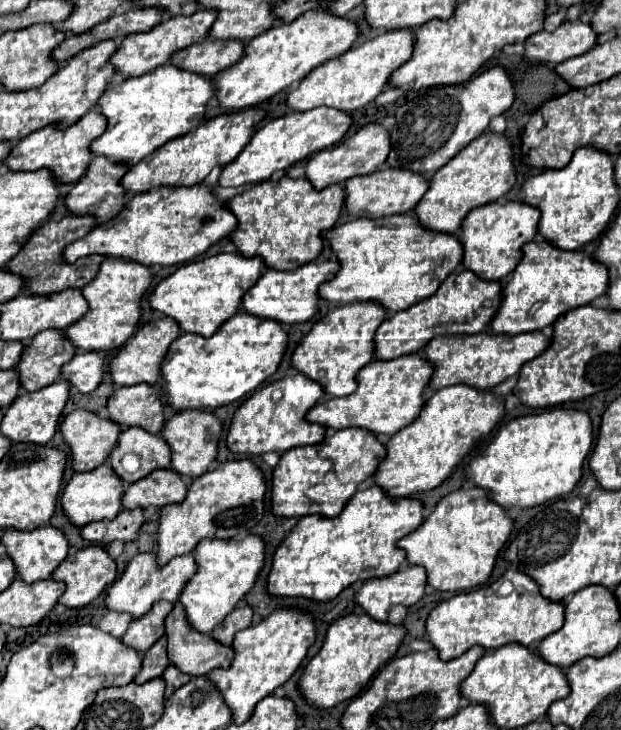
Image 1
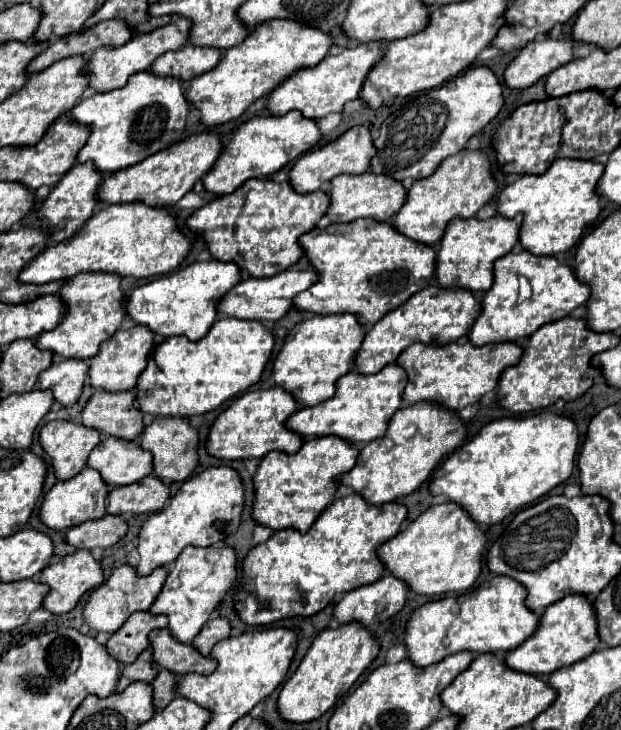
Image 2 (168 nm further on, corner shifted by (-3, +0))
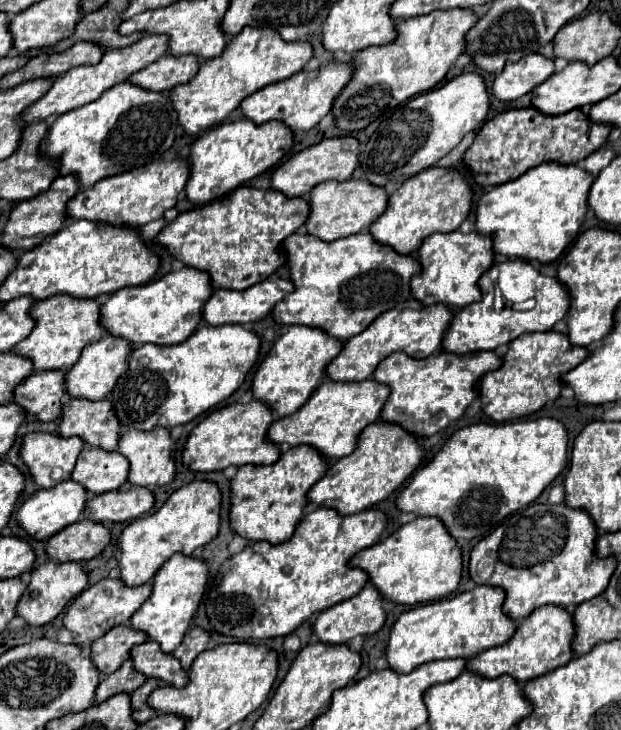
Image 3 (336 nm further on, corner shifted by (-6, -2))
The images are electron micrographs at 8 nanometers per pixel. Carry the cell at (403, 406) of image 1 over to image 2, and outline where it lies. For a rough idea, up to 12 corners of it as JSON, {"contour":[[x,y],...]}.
{"contour":[[398,364],[350,370],[286,422],[354,446],[384,436],[408,382]]}

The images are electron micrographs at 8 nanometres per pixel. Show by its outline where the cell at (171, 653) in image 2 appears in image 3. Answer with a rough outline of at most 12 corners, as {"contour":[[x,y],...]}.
{"contour":[[157,642],[131,650],[135,670],[183,688],[189,674]]}

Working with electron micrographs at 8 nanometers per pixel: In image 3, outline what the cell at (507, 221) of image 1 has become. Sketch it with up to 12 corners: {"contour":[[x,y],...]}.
{"contour":[[435,232],[413,296],[463,308],[483,296],[493,236]]}

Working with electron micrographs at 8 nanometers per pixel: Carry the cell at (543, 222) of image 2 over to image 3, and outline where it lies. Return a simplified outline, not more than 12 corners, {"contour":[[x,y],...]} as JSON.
{"contour":[[547,162],[485,192],[495,252],[555,262],[575,242],[595,176]]}

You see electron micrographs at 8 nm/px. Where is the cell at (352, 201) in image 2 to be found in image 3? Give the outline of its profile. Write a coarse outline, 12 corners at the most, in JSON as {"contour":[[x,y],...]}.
{"contour":[[329,180],[309,196],[307,232],[363,232],[387,210],[385,188]]}

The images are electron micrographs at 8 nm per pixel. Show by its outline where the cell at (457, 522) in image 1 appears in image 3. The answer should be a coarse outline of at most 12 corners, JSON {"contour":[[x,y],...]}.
{"contour":[[419,516],[355,564],[397,604],[457,592],[463,550]]}

